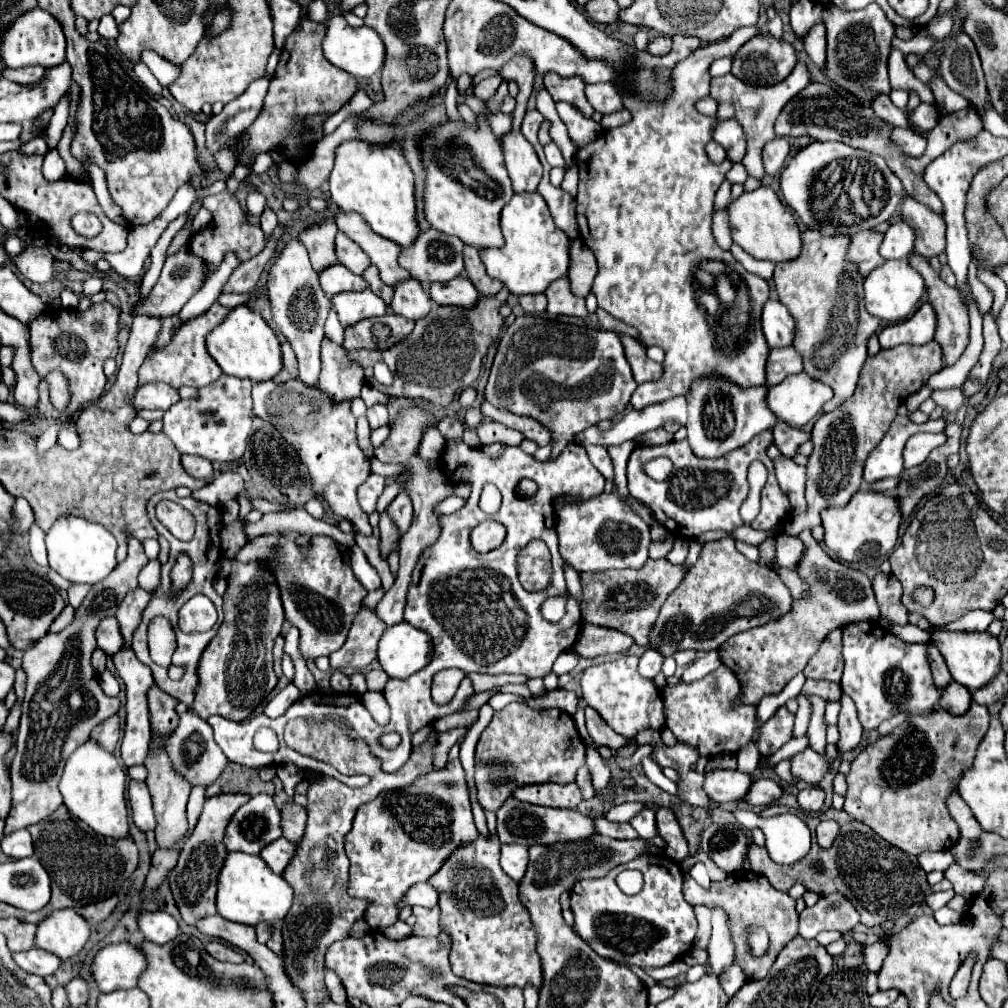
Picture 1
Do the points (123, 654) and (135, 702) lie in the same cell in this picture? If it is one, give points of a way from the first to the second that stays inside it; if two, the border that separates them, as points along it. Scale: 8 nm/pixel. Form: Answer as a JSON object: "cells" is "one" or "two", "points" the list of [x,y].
{"cells":"one","points":[[130,693]]}

